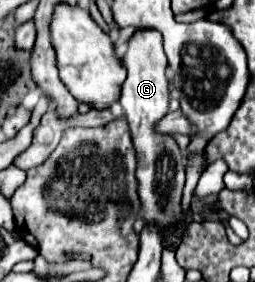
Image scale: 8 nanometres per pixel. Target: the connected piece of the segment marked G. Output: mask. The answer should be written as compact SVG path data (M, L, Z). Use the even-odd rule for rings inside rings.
M137 28L131 40L127 42L127 52L121 58L127 78L121 84L119 104L125 110L125 118L131 128L133 146L137 150L137 180L139 180L139 198L141 198L141 216L151 222L161 222L163 230L173 222L181 212L181 190L185 184L183 154L177 150L175 142L167 134L157 134L153 126L169 110L169 80L165 76L165 54L161 46L161 34L153 28Z

